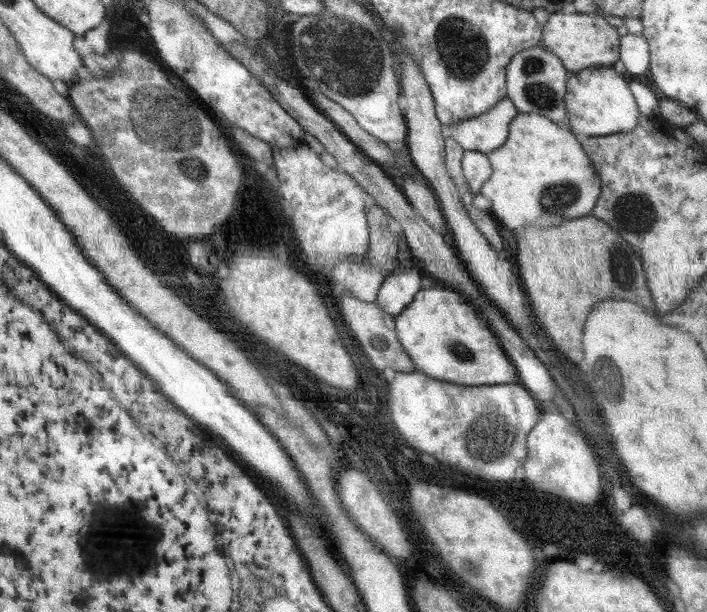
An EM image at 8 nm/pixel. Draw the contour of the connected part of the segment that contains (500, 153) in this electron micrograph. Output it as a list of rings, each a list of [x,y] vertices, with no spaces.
[[[520,113],[516,116],[514,122],[510,126],[509,138],[502,147],[497,148],[495,151],[490,151],[487,153],[487,157],[491,161],[491,167],[493,168],[491,177],[483,184],[480,189],[480,194],[491,202],[492,207],[488,211],[493,218],[500,218],[502,224],[507,226],[509,230],[516,232],[514,234],[517,238],[522,234],[524,226],[528,224],[536,224],[536,226],[551,227],[564,222],[565,220],[572,220],[572,218],[578,218],[578,214],[593,214],[595,208],[596,199],[600,196],[601,190],[601,180],[599,174],[596,172],[594,163],[591,161],[591,157],[587,155],[587,151],[583,148],[580,143],[580,137],[571,131],[570,128],[564,128],[560,126],[557,122],[551,121],[550,118],[544,117],[534,113]]]

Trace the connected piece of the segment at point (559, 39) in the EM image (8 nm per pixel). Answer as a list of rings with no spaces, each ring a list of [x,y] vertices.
[[[599,11],[594,14],[570,12],[550,13],[543,26],[543,40],[540,46],[549,49],[563,60],[573,72],[594,67],[614,67],[620,56],[620,34],[610,26]]]

